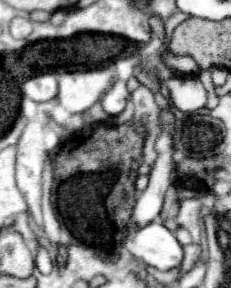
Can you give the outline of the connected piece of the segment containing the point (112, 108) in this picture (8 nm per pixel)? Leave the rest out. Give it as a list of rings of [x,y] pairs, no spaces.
[[[117,82],[117,84],[101,98],[101,106],[103,106],[103,110],[105,110],[109,116],[117,116],[117,114],[123,112],[125,102],[127,102],[127,96],[129,96],[129,92],[127,92],[125,82]]]

